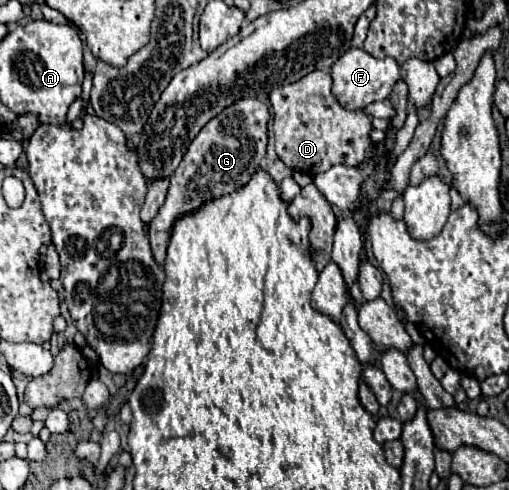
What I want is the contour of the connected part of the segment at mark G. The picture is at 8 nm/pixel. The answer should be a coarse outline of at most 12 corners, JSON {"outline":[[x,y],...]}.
{"outline":[[244,97],[210,119],[150,225],[160,267],[172,223],[250,181],[268,105]]}

